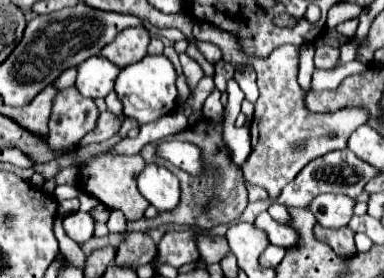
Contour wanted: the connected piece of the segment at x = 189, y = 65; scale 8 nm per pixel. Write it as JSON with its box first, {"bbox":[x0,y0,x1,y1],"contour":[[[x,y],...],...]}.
{"bbox":[179,53,205,89],"contour":[[[181,53],[179,59],[181,59],[181,65],[183,65],[183,73],[187,75],[187,83],[189,83],[189,87],[193,89],[193,87],[197,85],[197,81],[199,81],[205,73],[203,73],[201,65],[199,65],[197,61],[193,61],[193,57],[189,57],[187,53]]]}

